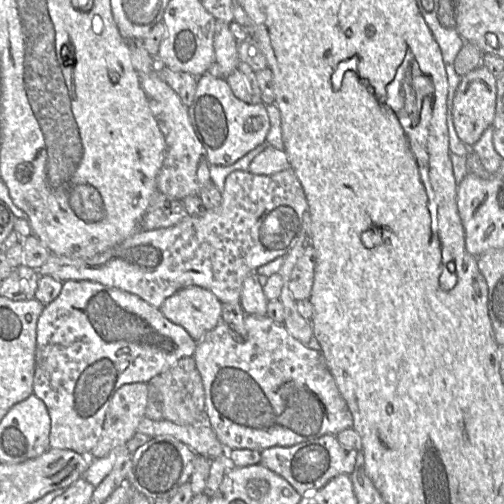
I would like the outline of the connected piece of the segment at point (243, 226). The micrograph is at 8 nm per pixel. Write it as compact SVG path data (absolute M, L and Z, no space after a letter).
M290 167L273 175L255 175L248 171L236 170L231 172L225 179L224 189L221 192L222 202L218 208L206 210L201 216L186 216L183 220L174 226L166 228L157 228L152 230L138 230L131 237L123 242L111 247L110 249L91 258L70 258L66 256L58 256L51 254L47 261L39 268L40 276L50 276L61 282L74 281L91 281L102 285L118 288L120 290L137 295L150 305L160 308L166 298L177 292L178 290L197 285L209 289L215 294L219 301L223 303L240 303L243 281L251 272L257 271L257 268L264 265L277 257L286 255L300 236L303 215L308 211L308 202L304 190Z

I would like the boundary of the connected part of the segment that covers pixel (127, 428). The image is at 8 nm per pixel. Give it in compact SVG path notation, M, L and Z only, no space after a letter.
M135 382L122 385L114 393L106 412L102 436L91 451L91 459L106 456L112 449L126 444L137 433L140 421L145 417L149 400L149 384Z

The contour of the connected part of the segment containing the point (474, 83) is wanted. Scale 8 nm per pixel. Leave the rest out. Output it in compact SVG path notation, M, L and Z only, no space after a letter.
M483 65L462 76L453 101L453 119L460 140L472 147L493 124L496 112L497 78Z

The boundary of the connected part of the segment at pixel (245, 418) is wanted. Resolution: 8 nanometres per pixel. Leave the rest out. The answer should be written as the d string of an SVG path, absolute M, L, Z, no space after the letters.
M246 314L244 325L247 330L247 337L244 342L236 341L228 331L227 324L220 319L217 326L207 332L203 338L197 342L197 347L193 355L196 362L196 369L199 371L205 390L205 411L207 423L215 431L217 438L228 450L251 449L262 452L274 446L293 446L307 440L312 440L325 434L337 435L340 431L352 427L353 418L349 408L341 396L336 382L326 364L321 350L311 349L295 339L286 329L283 323L276 323L267 315L255 316Z

